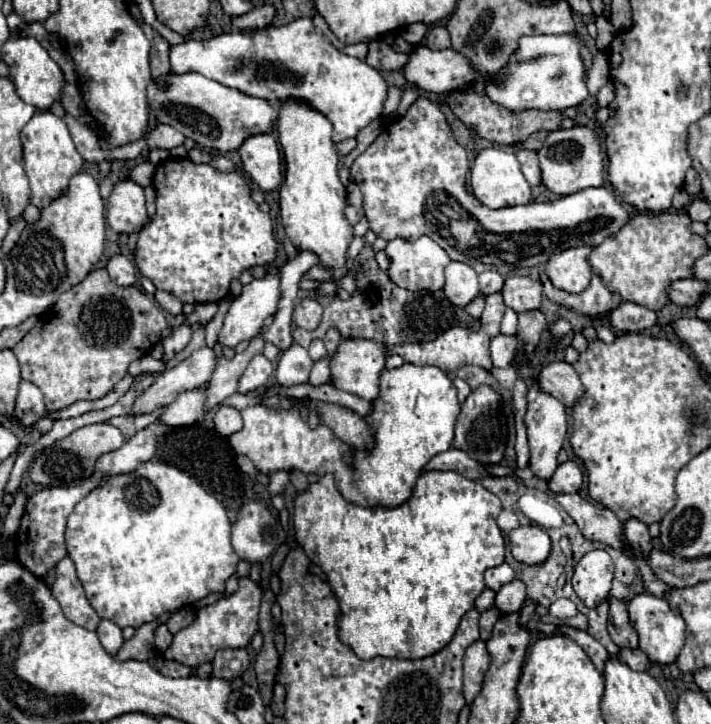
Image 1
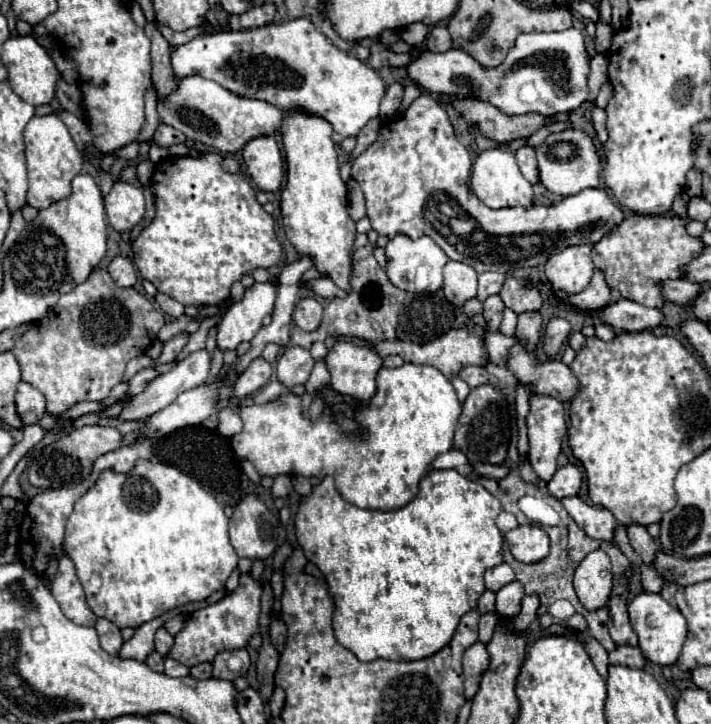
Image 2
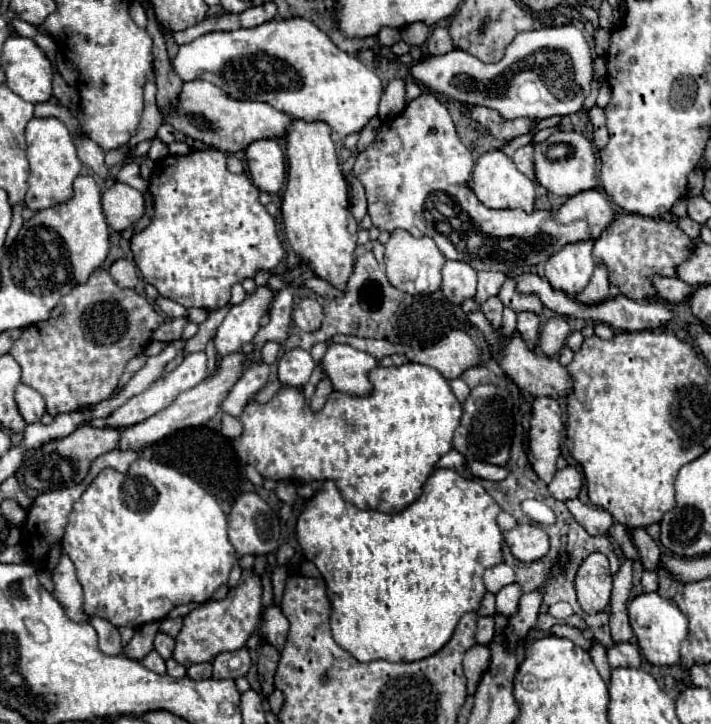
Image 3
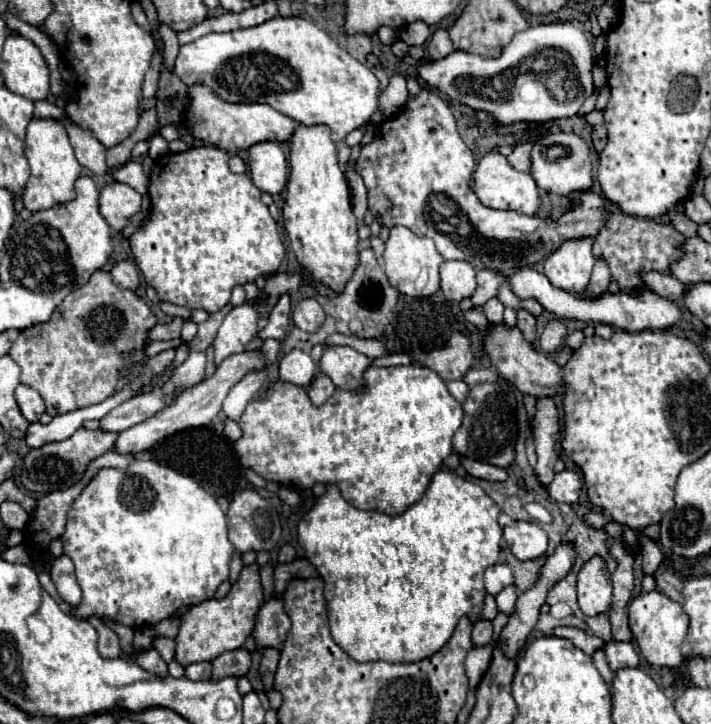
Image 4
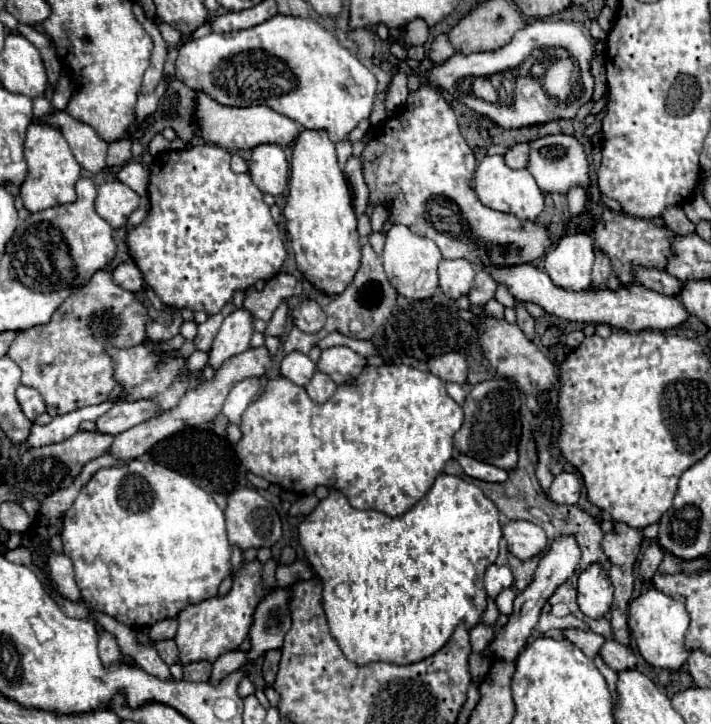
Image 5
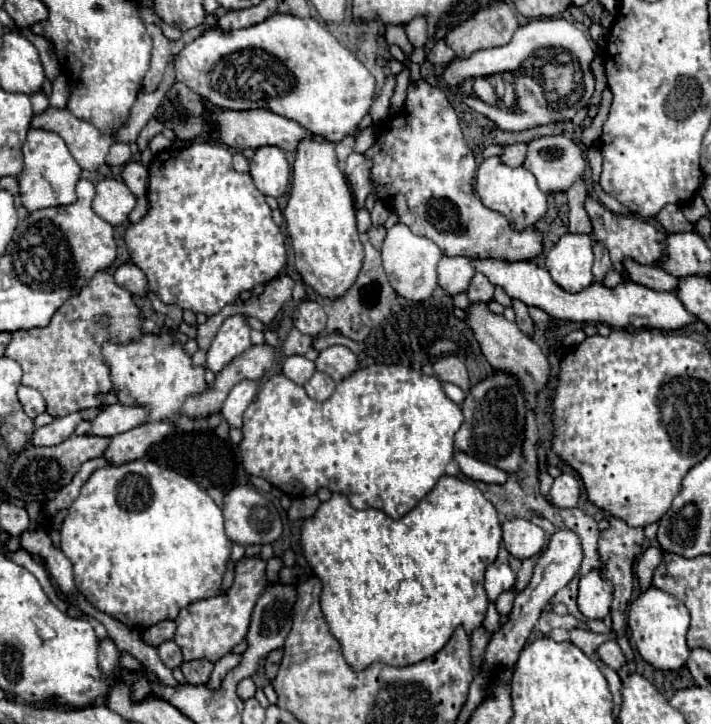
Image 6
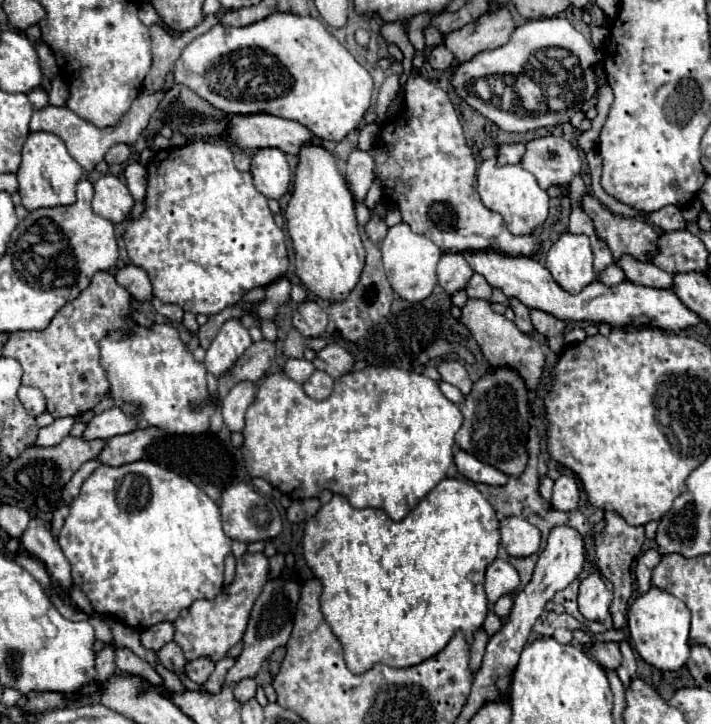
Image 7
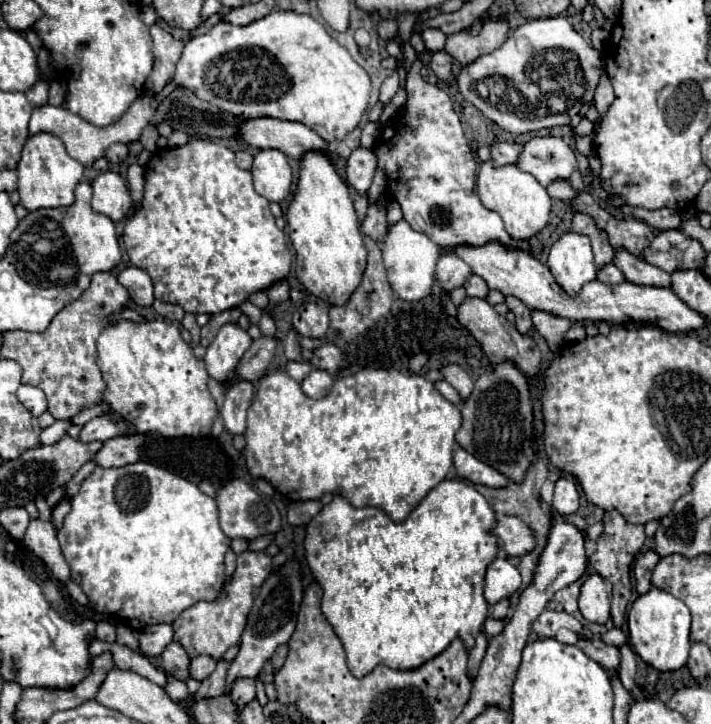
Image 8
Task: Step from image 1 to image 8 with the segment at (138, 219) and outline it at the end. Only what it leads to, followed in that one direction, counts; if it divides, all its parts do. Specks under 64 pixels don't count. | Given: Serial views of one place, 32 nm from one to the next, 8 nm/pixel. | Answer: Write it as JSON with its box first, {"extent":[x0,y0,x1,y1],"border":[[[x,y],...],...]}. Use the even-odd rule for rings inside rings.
{"extent":[92,170,132,222],"border":[[[112,170],[100,172],[92,182],[92,208],[98,214],[106,214],[114,222],[126,218],[132,210],[132,196],[126,180]]]}

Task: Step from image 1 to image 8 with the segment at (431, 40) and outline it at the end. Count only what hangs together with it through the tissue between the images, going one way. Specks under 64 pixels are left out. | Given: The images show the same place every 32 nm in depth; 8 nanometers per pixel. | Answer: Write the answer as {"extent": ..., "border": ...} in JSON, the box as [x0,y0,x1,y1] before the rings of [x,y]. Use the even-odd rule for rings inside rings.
{"extent":[430,52,452,84],"border":[[[436,52],[432,54],[432,64],[430,68],[434,70],[436,78],[444,84],[452,82],[452,58],[446,52]]]}

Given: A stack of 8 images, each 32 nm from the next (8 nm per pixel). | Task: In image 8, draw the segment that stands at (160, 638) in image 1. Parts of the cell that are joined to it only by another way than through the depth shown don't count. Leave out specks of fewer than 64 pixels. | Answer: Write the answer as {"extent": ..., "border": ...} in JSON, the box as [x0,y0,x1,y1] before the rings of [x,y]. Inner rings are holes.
{"extent":[160,642,190,682],"border":[[[172,642],[160,656],[160,664],[164,668],[164,672],[168,676],[174,676],[182,682],[186,682],[190,678],[190,656],[186,654],[184,648],[180,648],[180,644]]]}

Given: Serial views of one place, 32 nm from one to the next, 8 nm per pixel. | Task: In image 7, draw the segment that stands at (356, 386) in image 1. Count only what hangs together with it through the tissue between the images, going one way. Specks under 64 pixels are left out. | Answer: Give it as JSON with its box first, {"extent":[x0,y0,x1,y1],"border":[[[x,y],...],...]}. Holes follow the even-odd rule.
{"extent":[312,344,354,380],"border":[[[328,344],[320,352],[316,352],[312,364],[314,364],[314,368],[328,372],[336,380],[340,376],[344,376],[346,372],[350,372],[354,366],[352,356],[338,344]]]}

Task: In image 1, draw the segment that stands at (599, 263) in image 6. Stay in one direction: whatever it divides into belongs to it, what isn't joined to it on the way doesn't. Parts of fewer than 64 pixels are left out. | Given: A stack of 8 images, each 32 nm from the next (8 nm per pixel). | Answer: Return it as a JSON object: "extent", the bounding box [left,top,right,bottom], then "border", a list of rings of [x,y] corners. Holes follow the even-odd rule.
{"extent":[542,274,612,318],"border":[[[596,274],[592,276],[590,286],[580,294],[568,294],[564,290],[558,290],[550,284],[548,278],[542,278],[542,284],[544,284],[544,294],[554,304],[566,306],[578,314],[600,318],[612,310],[612,294],[608,292],[608,288],[604,288],[604,282]]]}

